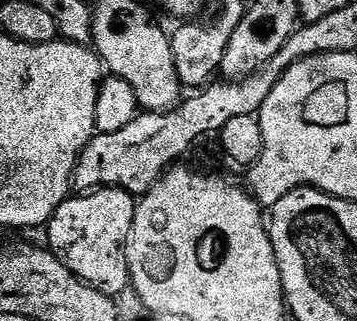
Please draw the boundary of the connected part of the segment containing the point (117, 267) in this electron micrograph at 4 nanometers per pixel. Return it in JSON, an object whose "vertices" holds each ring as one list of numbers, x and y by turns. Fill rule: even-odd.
{"vertices":[[98,187,96,191,77,193,64,199,49,218,47,232,49,231,48,250,52,251,55,258,77,279,87,285,99,289,104,295,118,297,125,289,131,286,129,266,125,256,125,246,131,233,131,225,135,221,138,200,129,192,118,187]]}

